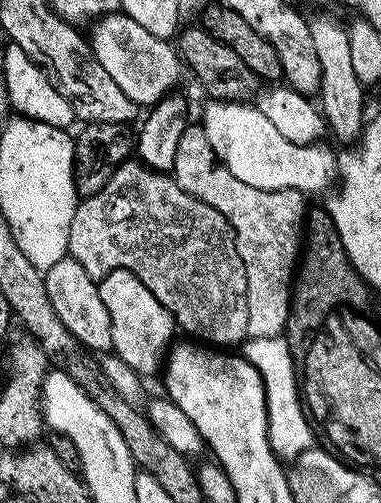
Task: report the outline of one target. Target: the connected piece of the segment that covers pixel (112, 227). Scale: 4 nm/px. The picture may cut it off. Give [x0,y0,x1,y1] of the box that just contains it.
[67,161,249,349]

